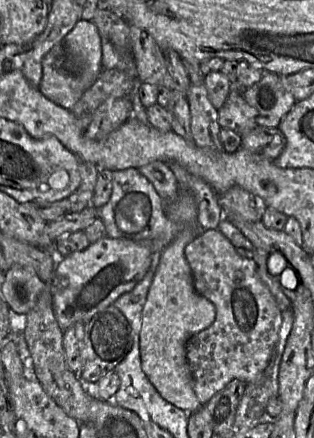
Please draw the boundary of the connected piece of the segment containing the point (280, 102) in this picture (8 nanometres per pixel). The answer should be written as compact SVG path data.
M265 71L261 79L243 89L247 103L257 111L257 125L278 128L281 120L292 109L296 100L285 85L284 77Z

